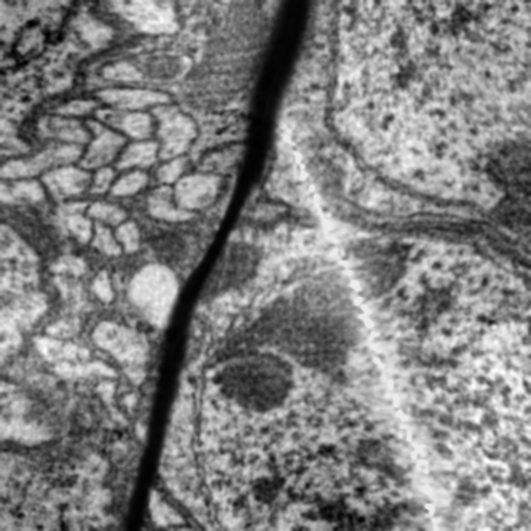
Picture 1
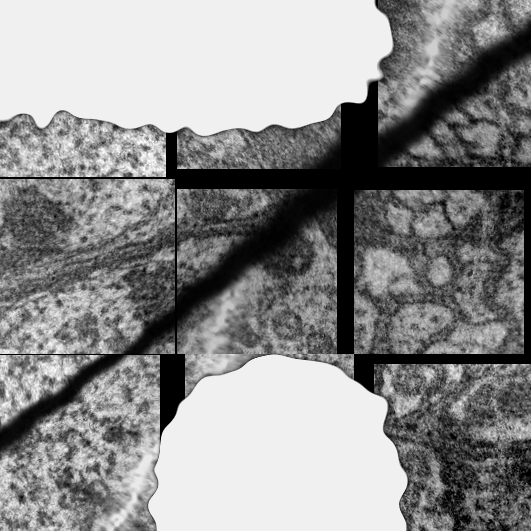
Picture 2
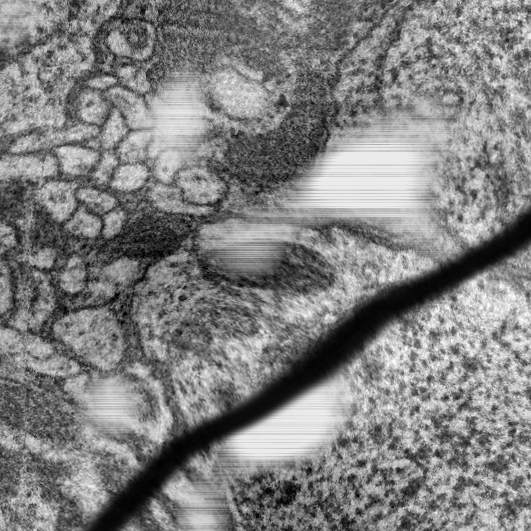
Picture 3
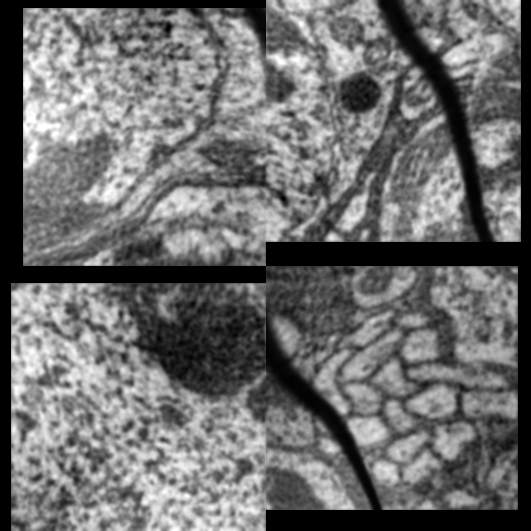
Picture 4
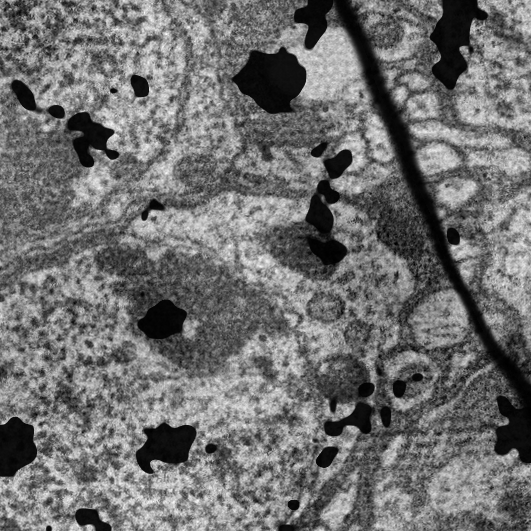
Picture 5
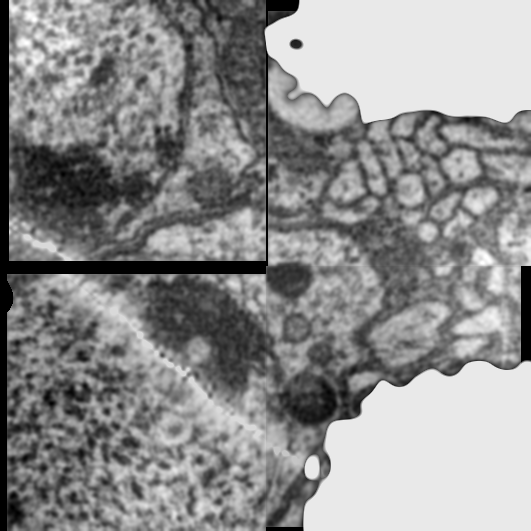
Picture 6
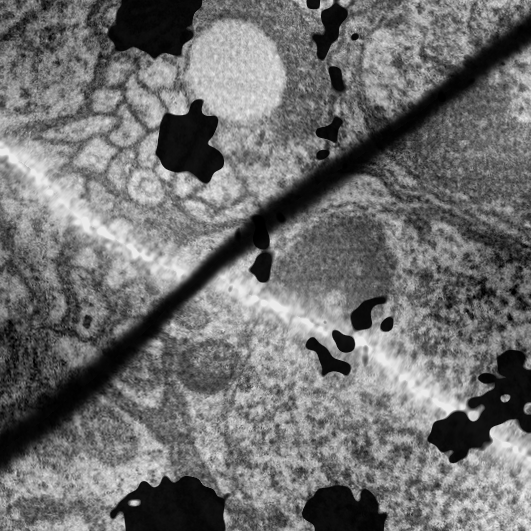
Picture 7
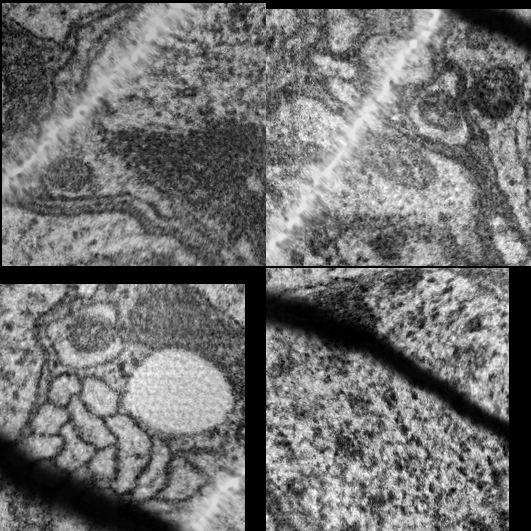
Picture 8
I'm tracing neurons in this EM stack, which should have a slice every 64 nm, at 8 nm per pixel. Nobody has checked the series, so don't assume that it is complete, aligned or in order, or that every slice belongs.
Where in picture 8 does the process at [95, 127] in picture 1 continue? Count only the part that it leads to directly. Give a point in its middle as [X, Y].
[75, 454]

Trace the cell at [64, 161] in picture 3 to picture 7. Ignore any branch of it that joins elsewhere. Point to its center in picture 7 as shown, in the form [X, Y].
[95, 156]

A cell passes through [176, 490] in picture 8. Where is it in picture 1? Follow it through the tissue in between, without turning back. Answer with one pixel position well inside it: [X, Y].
[195, 190]

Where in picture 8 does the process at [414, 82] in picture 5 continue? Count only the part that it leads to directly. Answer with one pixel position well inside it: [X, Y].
[62, 389]

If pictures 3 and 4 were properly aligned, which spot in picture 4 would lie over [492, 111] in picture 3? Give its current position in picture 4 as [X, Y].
[105, 98]

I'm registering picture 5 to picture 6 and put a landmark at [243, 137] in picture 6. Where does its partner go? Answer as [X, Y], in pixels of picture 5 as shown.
[236, 128]

